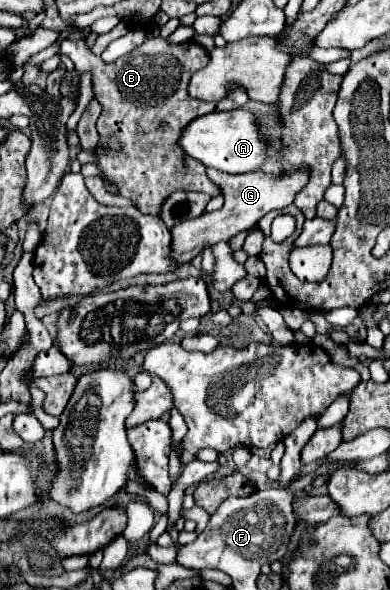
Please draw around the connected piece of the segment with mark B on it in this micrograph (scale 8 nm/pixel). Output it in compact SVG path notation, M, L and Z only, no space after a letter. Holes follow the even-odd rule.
M155 36L147 38L145 44L135 48L129 56L123 56L111 64L103 62L99 56L93 56L85 40L63 38L59 40L59 52L69 56L75 66L79 66L79 72L83 72L83 68L93 70L93 92L103 106L97 120L97 166L111 182L119 186L121 196L131 198L143 214L159 216L163 202L177 190L203 192L211 197L220 194L219 187L205 174L203 164L183 154L179 138L195 118L211 112L241 108L249 97L241 86L235 84L219 102L203 102L189 96L187 86L191 74L205 68L209 62L209 54L203 46L195 42L171 46L169 42L161 42L161 36ZM111 138L119 142L119 150L109 146Z

